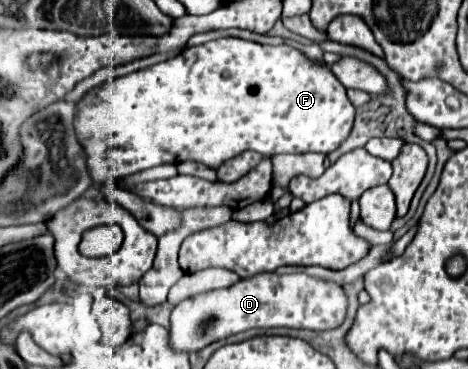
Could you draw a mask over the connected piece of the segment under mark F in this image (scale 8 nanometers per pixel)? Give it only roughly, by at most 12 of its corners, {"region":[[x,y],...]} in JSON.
{"region":[[220,38],[90,90],[100,184],[334,152],[354,106],[302,52]]}

